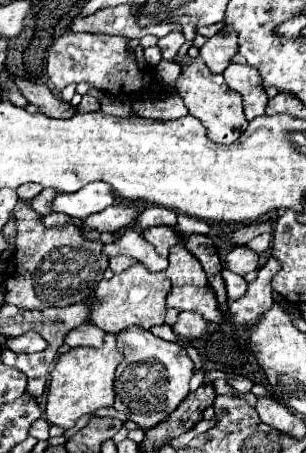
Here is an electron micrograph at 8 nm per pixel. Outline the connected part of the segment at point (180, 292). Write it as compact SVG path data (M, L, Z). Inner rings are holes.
M171 287L167 295L167 309L177 311L193 311L211 323L223 323L229 315L223 315L217 307L217 299L209 287Z

